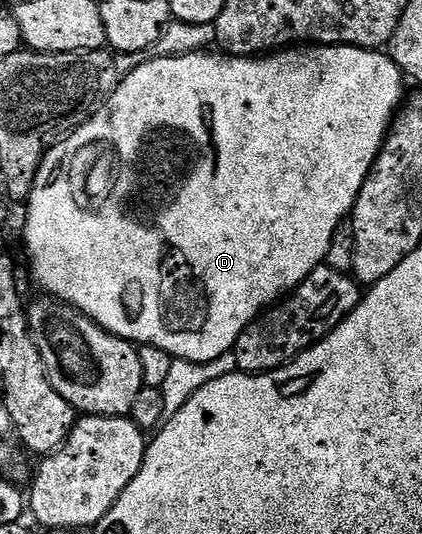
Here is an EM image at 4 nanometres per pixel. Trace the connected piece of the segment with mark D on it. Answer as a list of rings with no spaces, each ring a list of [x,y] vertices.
[[[359,46],[287,48],[282,52],[268,53],[266,56],[228,56],[223,52],[200,52],[198,54],[186,54],[180,58],[151,58],[145,64],[141,64],[141,68],[122,75],[118,86],[109,96],[106,104],[88,122],[72,130],[63,141],[56,144],[41,160],[41,168],[35,177],[31,196],[25,203],[27,223],[23,226],[23,242],[27,245],[27,258],[31,261],[31,274],[35,277],[36,284],[43,289],[42,293],[44,295],[72,306],[80,314],[93,319],[102,330],[116,334],[118,338],[124,338],[126,342],[132,344],[165,348],[165,352],[169,352],[174,359],[184,358],[190,362],[208,362],[209,360],[217,360],[217,356],[222,354],[232,353],[235,349],[237,336],[241,336],[241,332],[245,332],[245,328],[249,323],[255,321],[264,310],[274,306],[276,302],[290,294],[292,290],[296,290],[305,280],[305,276],[309,276],[309,272],[313,272],[317,267],[324,265],[334,233],[337,232],[337,228],[342,222],[348,221],[357,196],[377,160],[384,140],[387,138],[391,123],[404,101],[403,82],[405,83],[405,75],[403,71],[397,68],[397,64],[390,56],[379,50],[363,50]]]

